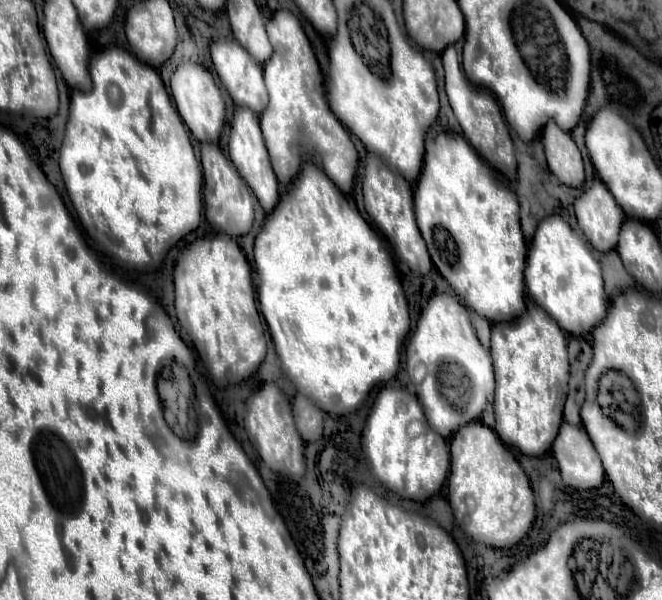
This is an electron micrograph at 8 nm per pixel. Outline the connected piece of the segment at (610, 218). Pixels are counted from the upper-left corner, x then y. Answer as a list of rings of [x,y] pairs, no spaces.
[[[594,180],[594,184],[576,198],[574,210],[578,226],[592,248],[598,252],[612,252],[618,242],[624,214],[608,188],[600,180]]]

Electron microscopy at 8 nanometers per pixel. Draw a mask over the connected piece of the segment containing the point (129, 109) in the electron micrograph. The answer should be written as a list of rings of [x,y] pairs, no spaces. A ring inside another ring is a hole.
[[[111,45],[92,56],[90,78],[92,90],[74,90],[70,100],[70,116],[60,148],[64,186],[80,224],[88,230],[88,238],[94,240],[108,258],[124,266],[154,270],[166,252],[200,224],[202,168],[194,156],[182,118],[154,68],[142,64],[124,48]],[[110,84],[120,90],[120,98],[116,102],[108,98]]]

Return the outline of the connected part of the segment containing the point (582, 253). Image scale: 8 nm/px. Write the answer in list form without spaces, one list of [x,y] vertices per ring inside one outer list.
[[[550,216],[536,228],[532,246],[526,258],[526,290],[528,296],[542,308],[558,326],[574,336],[590,336],[594,326],[606,318],[606,294],[600,264],[592,254],[584,236],[578,236],[566,220]]]

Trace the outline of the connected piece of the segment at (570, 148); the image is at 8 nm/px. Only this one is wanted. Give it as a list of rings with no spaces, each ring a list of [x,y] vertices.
[[[550,122],[542,132],[542,144],[548,158],[548,168],[558,182],[570,188],[580,188],[584,184],[584,164],[572,136]]]

